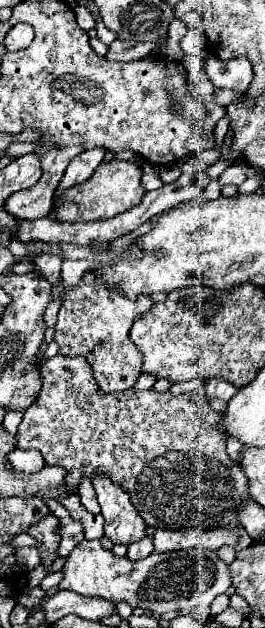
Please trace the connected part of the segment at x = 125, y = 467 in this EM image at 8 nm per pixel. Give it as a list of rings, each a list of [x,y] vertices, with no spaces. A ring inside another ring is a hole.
[[[55,355],[43,361],[39,371],[43,387],[37,401],[27,407],[17,429],[19,449],[37,449],[47,463],[67,469],[69,475],[65,483],[71,491],[77,491],[85,475],[93,477],[95,473],[109,473],[113,483],[121,485],[131,495],[133,505],[147,525],[165,529],[213,529],[237,521],[237,511],[241,509],[243,501],[249,499],[247,477],[225,451],[227,437],[223,429],[219,429],[221,415],[215,413],[211,407],[207,407],[205,415],[203,380],[195,378],[176,383],[169,389],[170,393],[157,393],[155,389],[103,393],[101,389],[97,389],[99,385],[85,357]]]

